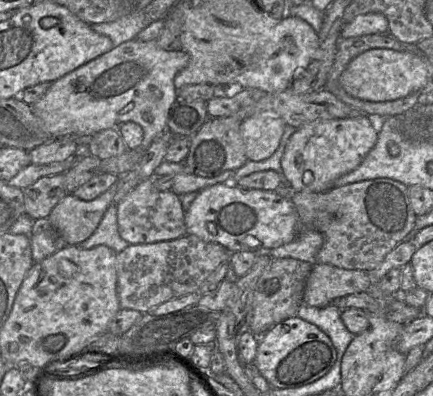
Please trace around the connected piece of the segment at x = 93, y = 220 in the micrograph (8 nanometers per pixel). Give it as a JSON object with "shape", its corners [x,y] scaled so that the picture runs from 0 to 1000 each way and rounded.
{"shape":[[[268,465],[217,505],[194,508],[169,490],[155,490],[115,535],[111,553],[155,619],[178,619],[201,606],[224,578],[247,528],[263,515]]]}

